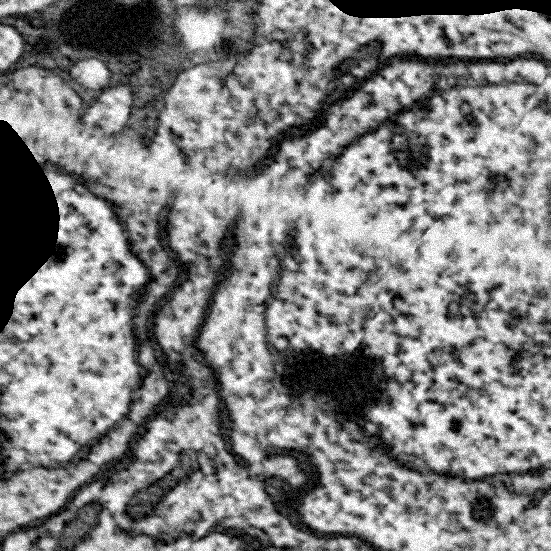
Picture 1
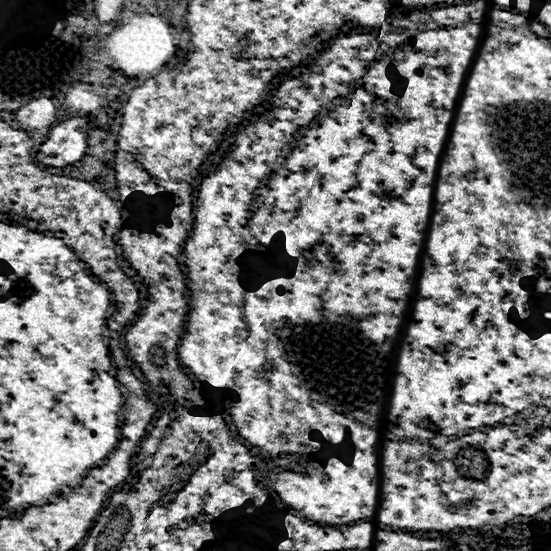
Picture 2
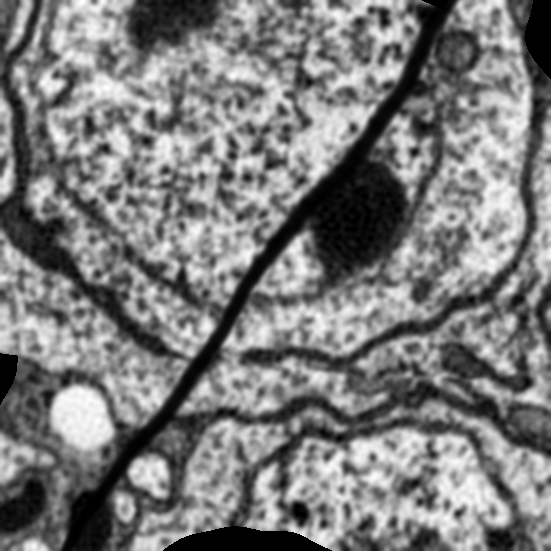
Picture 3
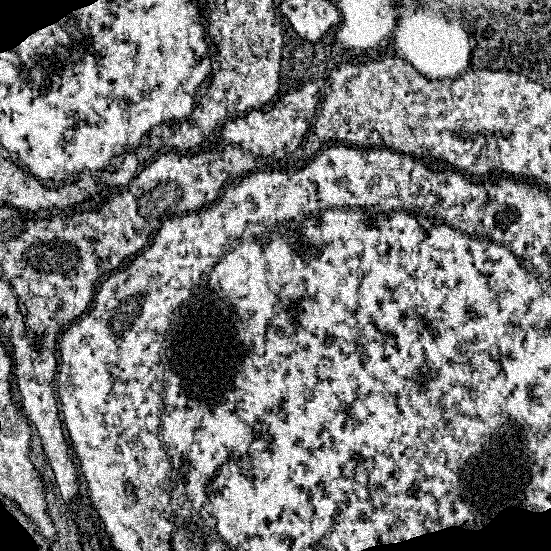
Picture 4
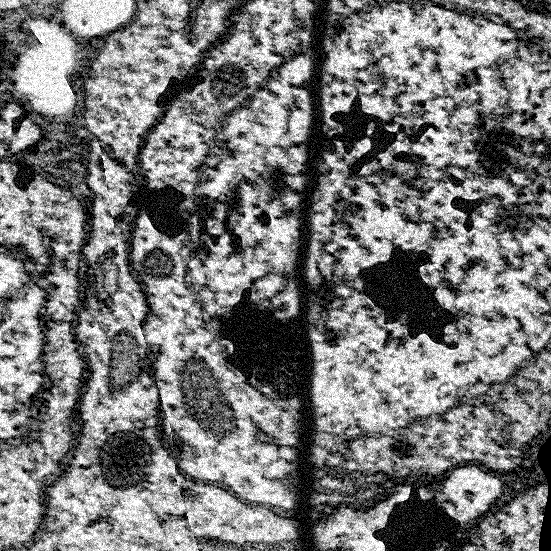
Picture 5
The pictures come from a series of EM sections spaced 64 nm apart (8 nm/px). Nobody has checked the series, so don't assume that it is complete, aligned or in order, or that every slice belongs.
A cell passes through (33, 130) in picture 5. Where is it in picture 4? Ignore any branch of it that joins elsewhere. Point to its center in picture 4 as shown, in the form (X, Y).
(309, 18)

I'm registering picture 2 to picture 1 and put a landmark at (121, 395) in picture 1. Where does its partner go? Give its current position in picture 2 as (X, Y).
(115, 419)

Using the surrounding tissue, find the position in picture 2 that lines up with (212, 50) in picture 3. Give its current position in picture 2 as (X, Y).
(491, 187)

